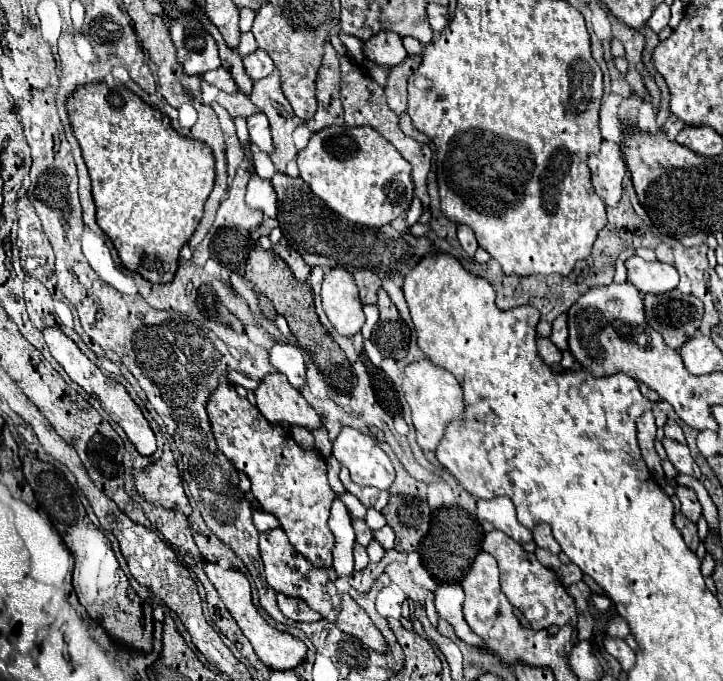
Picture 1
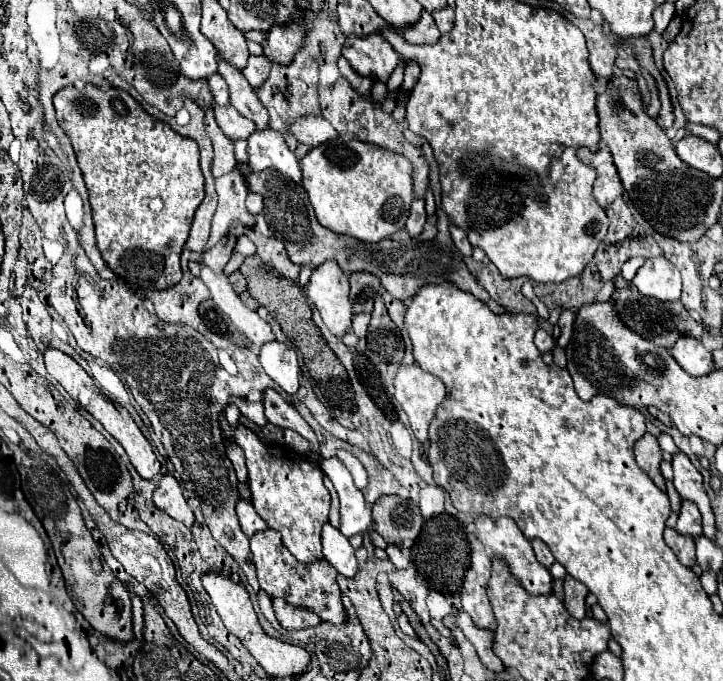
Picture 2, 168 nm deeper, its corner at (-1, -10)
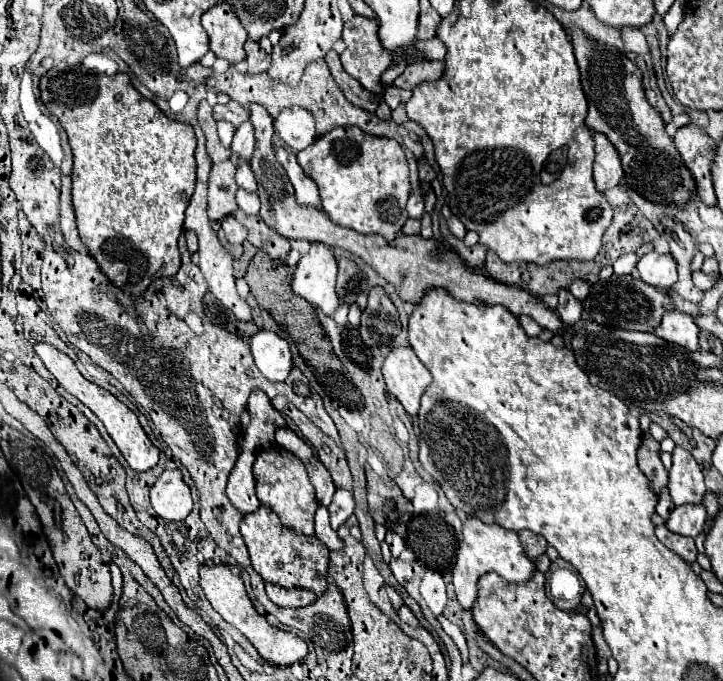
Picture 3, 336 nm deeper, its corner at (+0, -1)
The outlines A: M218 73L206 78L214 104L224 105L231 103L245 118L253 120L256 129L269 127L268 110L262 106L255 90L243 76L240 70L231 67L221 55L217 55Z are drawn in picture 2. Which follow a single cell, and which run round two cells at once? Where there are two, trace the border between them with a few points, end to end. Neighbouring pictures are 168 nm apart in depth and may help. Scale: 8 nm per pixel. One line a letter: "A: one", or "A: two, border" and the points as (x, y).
A: two, border (218, 72), (227, 84), (230, 102)

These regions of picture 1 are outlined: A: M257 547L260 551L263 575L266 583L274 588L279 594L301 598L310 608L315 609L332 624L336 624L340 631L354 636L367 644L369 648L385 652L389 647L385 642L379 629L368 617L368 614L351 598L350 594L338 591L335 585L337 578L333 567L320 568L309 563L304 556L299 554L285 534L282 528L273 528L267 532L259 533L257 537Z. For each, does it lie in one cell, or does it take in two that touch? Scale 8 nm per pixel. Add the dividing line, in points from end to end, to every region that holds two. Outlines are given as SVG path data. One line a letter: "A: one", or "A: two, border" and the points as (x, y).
A: one

